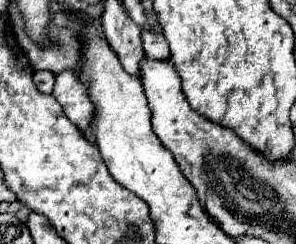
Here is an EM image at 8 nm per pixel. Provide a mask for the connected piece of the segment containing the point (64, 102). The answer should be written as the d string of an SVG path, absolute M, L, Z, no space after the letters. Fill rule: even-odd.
M62 70L54 74L54 78L56 78L56 84L54 84L52 96L58 100L68 120L80 132L84 132L92 124L92 118L94 118L92 112L96 110L94 102L88 96L88 86L80 82L76 70Z

